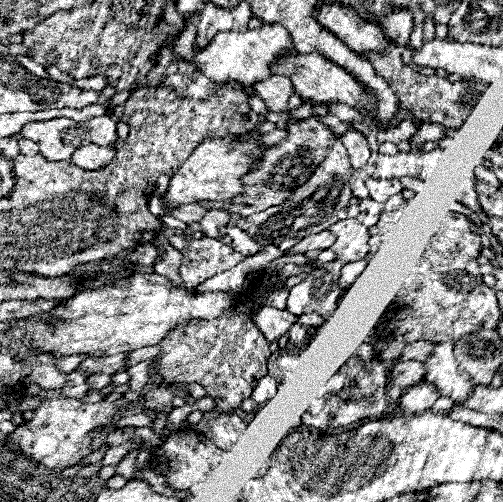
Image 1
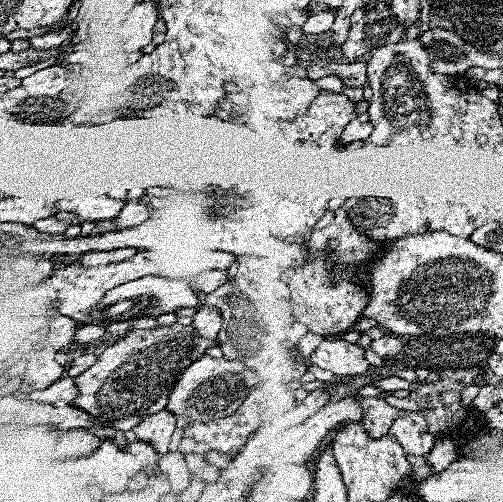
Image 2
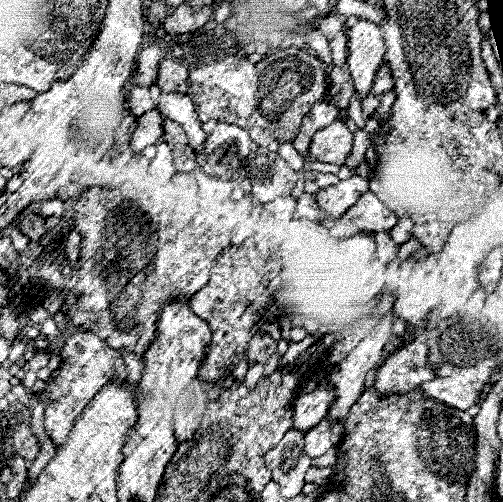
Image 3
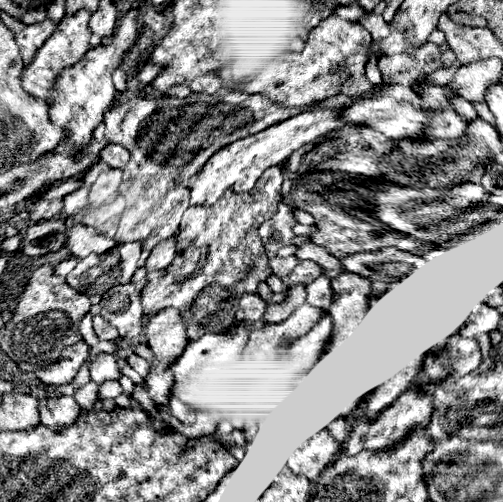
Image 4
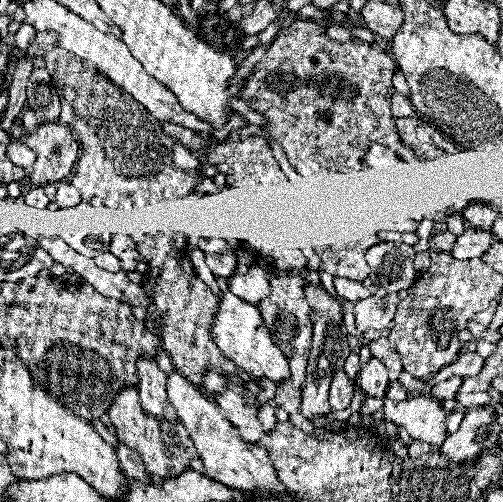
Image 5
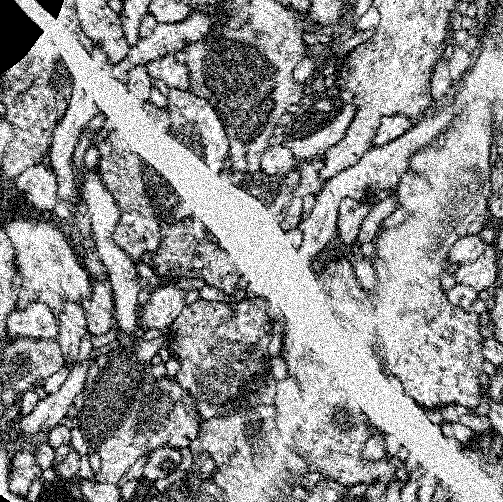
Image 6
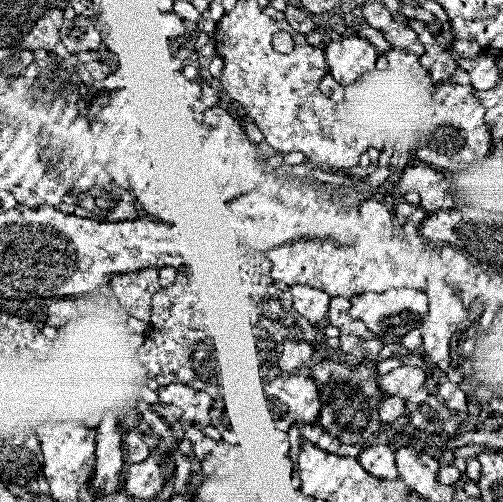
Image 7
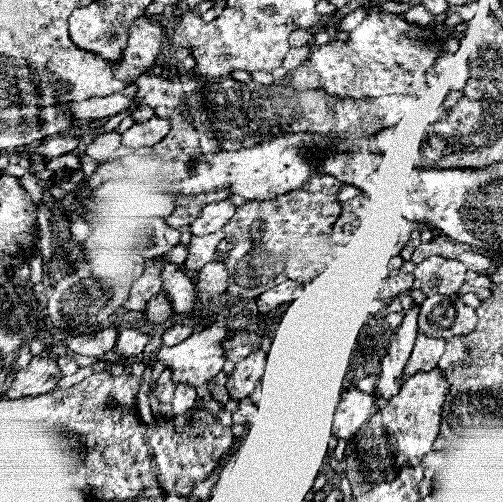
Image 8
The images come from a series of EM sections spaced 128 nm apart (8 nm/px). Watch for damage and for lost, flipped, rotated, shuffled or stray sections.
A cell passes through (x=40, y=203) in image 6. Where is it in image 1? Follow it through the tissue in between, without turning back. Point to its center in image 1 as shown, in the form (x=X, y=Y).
(x=275, y=93)

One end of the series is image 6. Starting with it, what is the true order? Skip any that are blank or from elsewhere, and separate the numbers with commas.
6, 2, 7, 8, 4, 3, 5, 1

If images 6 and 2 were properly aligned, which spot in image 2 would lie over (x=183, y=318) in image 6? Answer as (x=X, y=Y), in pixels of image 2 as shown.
(x=321, y=329)

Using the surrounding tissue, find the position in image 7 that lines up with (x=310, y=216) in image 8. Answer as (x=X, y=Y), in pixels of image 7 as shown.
(x=187, y=307)

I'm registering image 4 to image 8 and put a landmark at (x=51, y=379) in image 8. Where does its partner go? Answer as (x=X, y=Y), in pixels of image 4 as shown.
(x=26, y=416)

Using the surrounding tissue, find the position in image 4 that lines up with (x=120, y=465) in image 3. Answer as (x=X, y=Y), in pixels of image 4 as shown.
(x=384, y=93)

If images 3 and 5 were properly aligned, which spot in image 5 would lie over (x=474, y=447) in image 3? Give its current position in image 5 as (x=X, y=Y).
(x=69, y=403)

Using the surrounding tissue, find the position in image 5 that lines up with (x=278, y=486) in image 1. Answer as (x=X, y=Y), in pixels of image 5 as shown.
(x=424, y=34)

